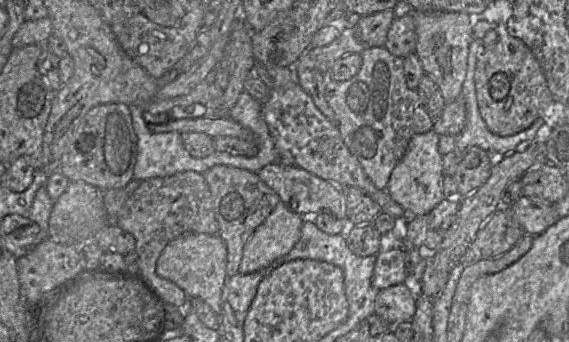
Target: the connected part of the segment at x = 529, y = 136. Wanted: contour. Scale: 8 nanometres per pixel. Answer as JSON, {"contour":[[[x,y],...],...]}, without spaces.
{"contour":[[[474,38],[469,46],[467,73],[459,96],[465,103],[466,124],[462,132],[455,137],[455,141],[456,151],[464,150],[469,146],[478,146],[492,158],[492,152],[513,153],[521,142],[534,140],[538,129],[544,125],[544,121],[542,118],[538,118],[529,128],[511,136],[502,137],[489,130],[478,108],[474,81],[481,45],[482,39]]]}

